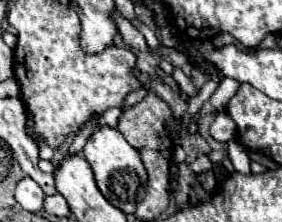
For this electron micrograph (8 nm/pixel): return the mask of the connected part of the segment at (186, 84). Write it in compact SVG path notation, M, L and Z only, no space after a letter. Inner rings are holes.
M176 68L176 70L174 70L174 74L172 74L172 78L180 84L180 88L182 88L190 98L198 94L198 88L192 84L192 80L190 80L182 70L178 70L178 68Z

